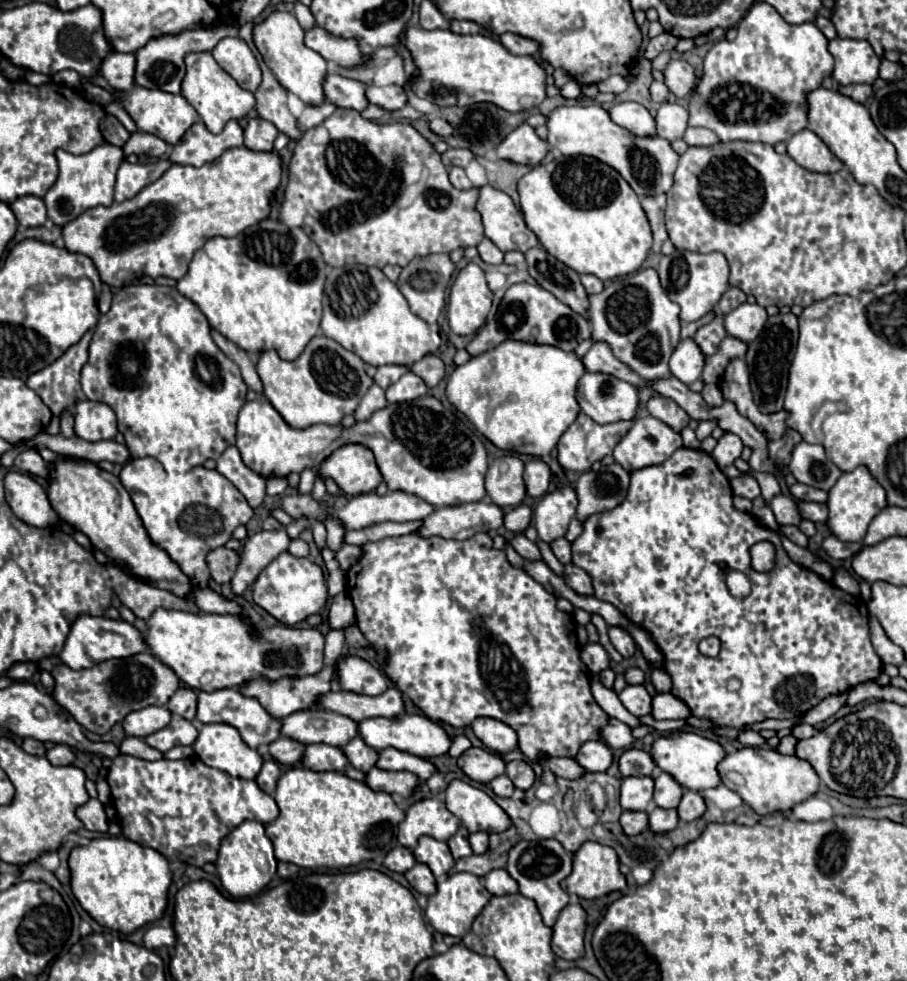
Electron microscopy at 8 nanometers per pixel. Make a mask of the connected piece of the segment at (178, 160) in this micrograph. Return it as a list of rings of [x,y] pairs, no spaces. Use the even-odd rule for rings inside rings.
[[[230,120],[220,134],[212,134],[204,122],[196,122],[184,136],[184,142],[174,146],[168,156],[174,164],[202,166],[216,160],[224,150],[238,148],[242,142],[242,126],[238,120]]]

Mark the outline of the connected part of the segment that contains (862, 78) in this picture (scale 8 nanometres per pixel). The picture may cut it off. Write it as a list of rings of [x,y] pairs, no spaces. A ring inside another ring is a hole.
[[[834,38],[828,44],[830,54],[834,56],[832,80],[836,86],[846,84],[872,84],[878,78],[880,58],[874,54],[872,46],[866,40]]]

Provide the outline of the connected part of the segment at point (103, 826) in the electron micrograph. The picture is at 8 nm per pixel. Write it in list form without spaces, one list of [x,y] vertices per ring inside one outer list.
[[[90,798],[86,804],[82,804],[76,810],[76,816],[80,818],[80,822],[84,824],[86,830],[96,830],[96,832],[106,832],[108,830],[105,809],[98,798]]]

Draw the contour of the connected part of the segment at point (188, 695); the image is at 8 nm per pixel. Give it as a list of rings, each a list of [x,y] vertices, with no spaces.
[[[178,688],[166,706],[174,716],[194,720],[196,718],[196,692],[192,688]]]

